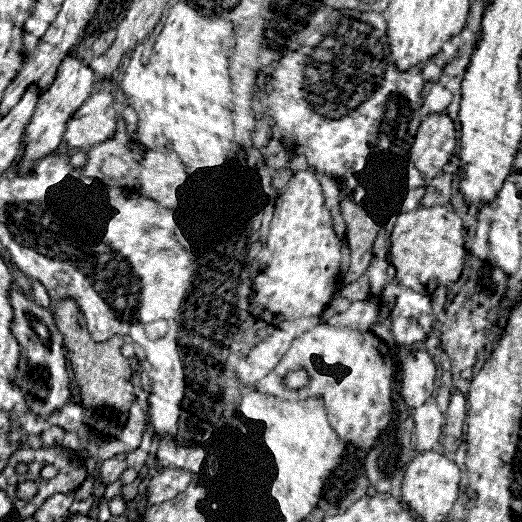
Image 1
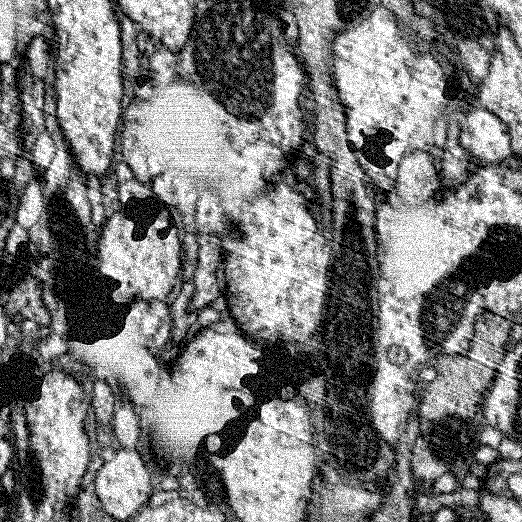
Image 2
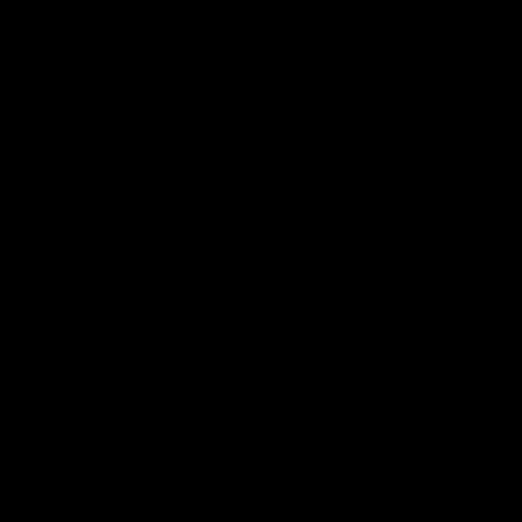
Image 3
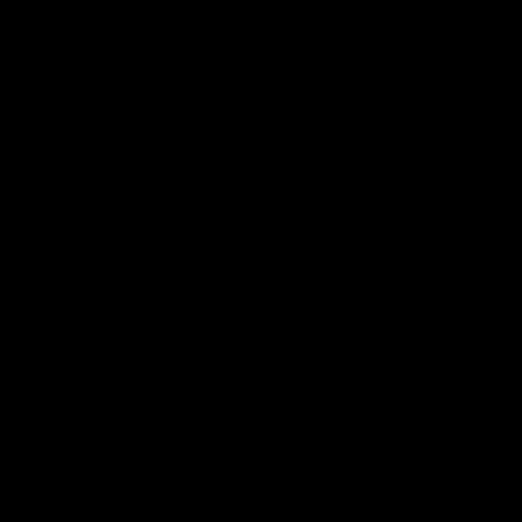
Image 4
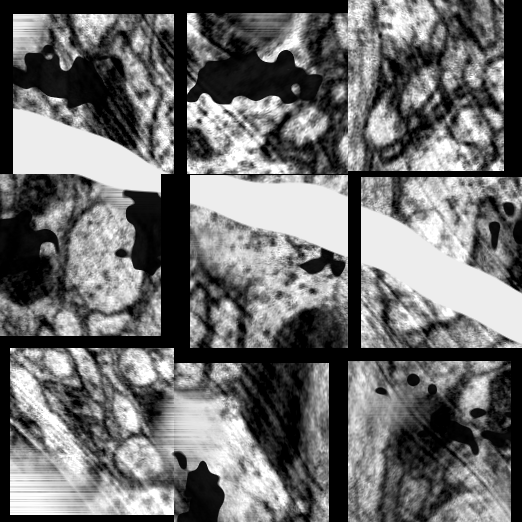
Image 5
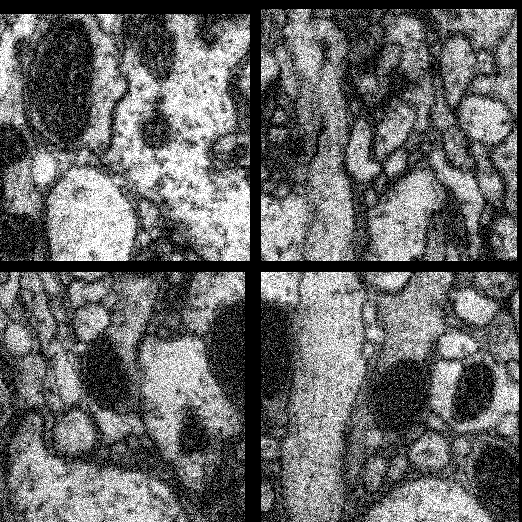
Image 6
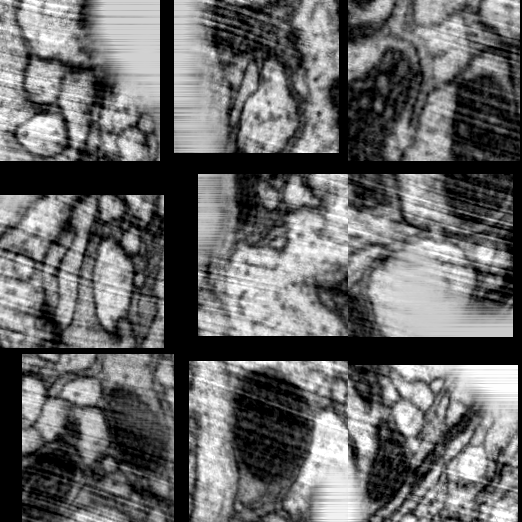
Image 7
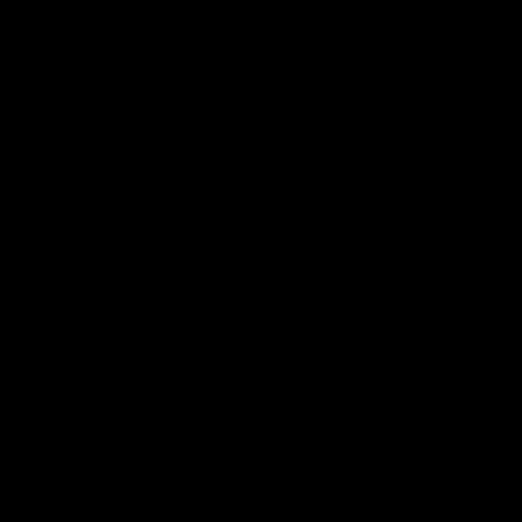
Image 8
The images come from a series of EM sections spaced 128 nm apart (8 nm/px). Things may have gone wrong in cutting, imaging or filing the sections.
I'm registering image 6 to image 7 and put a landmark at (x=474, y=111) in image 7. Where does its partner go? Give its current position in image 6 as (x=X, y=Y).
(x=76, y=37)

